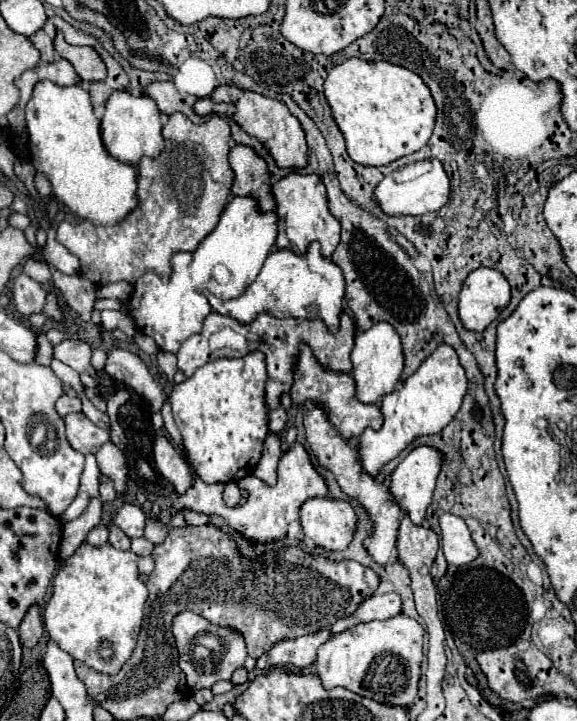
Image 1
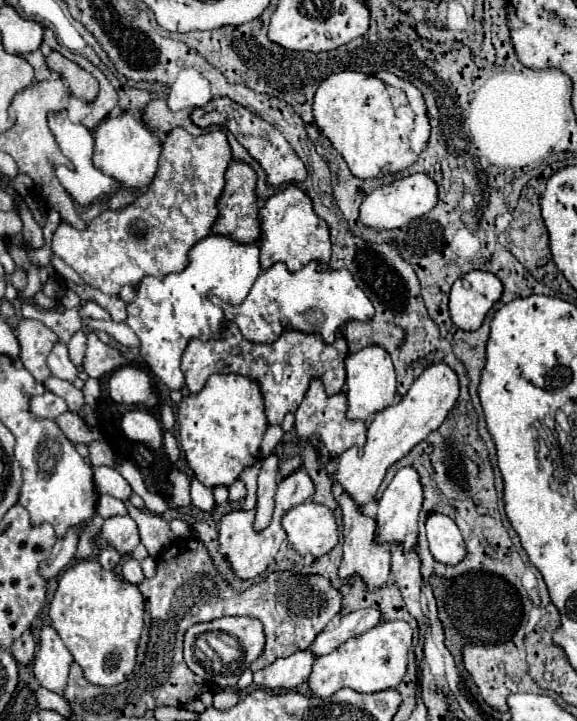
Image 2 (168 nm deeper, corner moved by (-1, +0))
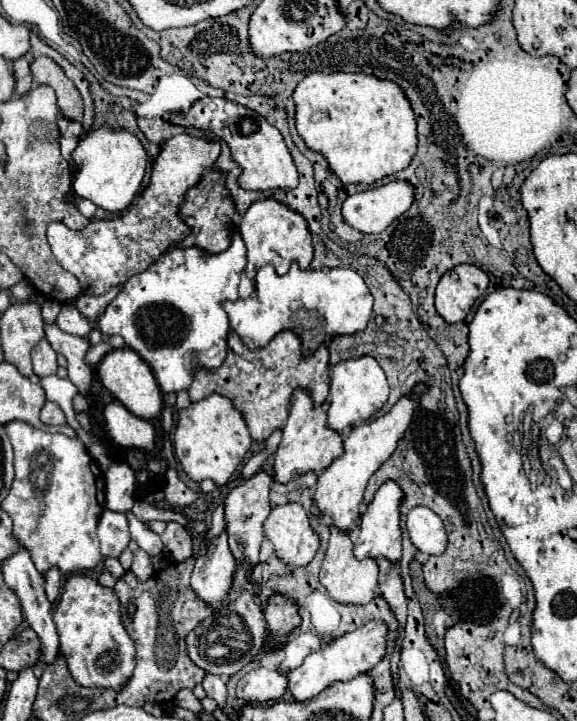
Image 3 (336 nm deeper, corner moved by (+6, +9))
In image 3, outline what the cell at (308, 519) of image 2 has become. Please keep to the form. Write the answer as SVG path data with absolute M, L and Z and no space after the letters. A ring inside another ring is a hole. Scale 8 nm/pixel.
M299 503L273 507L265 521L265 537L273 543L277 557L295 567L311 563L319 549L319 537L313 533Z

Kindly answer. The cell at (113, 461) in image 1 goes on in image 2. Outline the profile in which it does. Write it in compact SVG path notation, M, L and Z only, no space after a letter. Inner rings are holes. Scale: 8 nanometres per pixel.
M124 500L124 504L128 508L128 514L134 518L134 522L140 528L140 538L142 538L142 544L146 546L148 554L152 558L158 558L162 554L162 550L168 548L174 540L174 536L170 532L170 526L168 526L168 520L158 516L158 514L142 512L142 510L134 508L130 504L130 500Z

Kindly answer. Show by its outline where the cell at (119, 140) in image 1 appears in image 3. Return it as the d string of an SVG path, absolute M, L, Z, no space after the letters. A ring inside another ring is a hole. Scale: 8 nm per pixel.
M103 125L97 131L89 131L79 141L77 149L73 151L73 161L77 169L73 173L71 187L75 189L75 193L109 213L119 213L131 205L141 187L147 153L135 135Z

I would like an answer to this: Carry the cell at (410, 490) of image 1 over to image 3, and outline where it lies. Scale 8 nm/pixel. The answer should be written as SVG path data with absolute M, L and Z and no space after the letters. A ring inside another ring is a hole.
M387 481L379 487L375 493L375 499L367 505L365 515L361 517L359 525L359 539L357 545L353 545L353 555L357 559L379 559L385 557L391 563L397 563L401 559L401 529L399 529L399 503L403 499L403 491L399 483Z

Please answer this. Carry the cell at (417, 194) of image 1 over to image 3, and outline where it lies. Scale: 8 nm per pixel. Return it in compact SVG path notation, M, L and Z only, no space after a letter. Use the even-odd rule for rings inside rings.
M391 181L383 187L347 197L341 215L347 225L361 233L381 233L411 207L413 197L415 189L409 183Z

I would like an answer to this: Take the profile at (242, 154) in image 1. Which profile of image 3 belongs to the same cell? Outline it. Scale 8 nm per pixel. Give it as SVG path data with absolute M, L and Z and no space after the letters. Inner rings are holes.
M211 169L201 177L201 181L195 187L191 187L185 193L185 201L179 205L179 217L183 217L191 233L183 241L179 241L175 247L199 247L205 253L221 253L229 247L227 227L233 223L237 211L223 183L225 183L225 175L217 173L217 169L215 171Z

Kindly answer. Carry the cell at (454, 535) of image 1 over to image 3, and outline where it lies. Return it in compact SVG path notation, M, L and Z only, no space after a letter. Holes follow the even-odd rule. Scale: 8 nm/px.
M413 507L407 513L407 533L411 543L427 555L441 555L447 547L447 533L437 513L427 507Z

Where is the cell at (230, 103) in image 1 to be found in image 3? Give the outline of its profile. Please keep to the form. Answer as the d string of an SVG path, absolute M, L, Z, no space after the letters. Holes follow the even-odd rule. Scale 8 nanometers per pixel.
M205 97L205 99L195 101L193 107L187 111L187 115L173 113L169 117L169 123L213 131L221 141L225 141L229 145L233 161L241 167L241 175L237 179L241 189L275 191L275 189L295 189L297 187L297 169L295 169L289 149L285 147L285 141L279 129L267 123L265 117L245 109L243 105L237 105L227 99Z

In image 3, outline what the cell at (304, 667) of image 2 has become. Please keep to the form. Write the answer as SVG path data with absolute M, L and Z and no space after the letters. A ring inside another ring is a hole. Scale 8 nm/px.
M259 667L255 671L249 671L239 683L237 683L237 697L245 703L259 703L259 701L275 701L281 699L281 695L287 689L287 677L281 675L277 669L269 671L265 667Z

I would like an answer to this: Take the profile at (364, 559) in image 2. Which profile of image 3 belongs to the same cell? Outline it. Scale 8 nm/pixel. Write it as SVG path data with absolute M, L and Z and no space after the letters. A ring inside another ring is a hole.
M331 527L329 549L327 549L323 565L321 565L319 581L337 603L343 603L343 605L365 605L365 603L369 603L373 599L373 593L377 587L377 571L379 571L377 561L373 561L373 559L357 561L353 555L353 543L351 543L349 535Z

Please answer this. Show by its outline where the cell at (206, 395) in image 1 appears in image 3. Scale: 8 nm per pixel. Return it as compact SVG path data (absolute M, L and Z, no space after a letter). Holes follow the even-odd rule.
M213 393L199 403L191 403L189 409L179 411L179 421L173 437L175 455L183 465L183 471L197 483L211 479L215 485L225 485L239 463L245 459L251 443L253 441L241 413L223 395Z

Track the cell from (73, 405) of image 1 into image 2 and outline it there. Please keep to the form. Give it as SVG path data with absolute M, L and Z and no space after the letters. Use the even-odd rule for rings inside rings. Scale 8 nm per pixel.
M46 392L42 396L36 396L30 400L30 410L38 416L38 418L58 418L60 414L68 412L68 404L64 398L52 394L52 392Z

